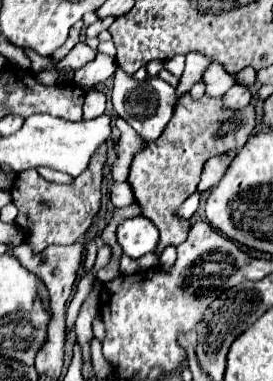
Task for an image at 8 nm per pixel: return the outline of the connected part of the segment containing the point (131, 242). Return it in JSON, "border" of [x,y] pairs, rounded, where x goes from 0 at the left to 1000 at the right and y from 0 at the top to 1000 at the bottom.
{"border":[[[487,570],[429,596],[429,638],[480,680],[509,680],[568,659],[582,638],[582,601],[538,570]]]}

